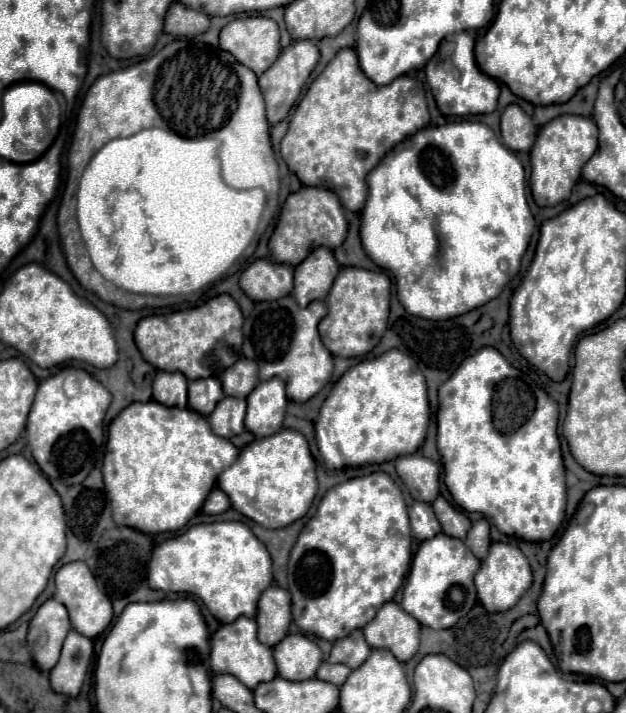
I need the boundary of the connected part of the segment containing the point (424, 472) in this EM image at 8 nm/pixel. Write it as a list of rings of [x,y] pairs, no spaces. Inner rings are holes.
[[[413,453],[395,459],[395,469],[417,501],[433,503],[439,495],[439,467],[431,459]]]

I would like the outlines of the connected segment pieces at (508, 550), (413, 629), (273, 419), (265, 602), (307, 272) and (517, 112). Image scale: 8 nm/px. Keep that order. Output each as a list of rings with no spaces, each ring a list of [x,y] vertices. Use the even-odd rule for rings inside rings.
[[[493,543],[487,559],[481,561],[481,569],[475,575],[477,595],[487,611],[511,609],[521,599],[521,595],[531,587],[531,583],[533,583],[533,575],[527,557],[521,553],[517,545],[509,545],[509,543]]]
[[[395,601],[385,603],[375,619],[363,627],[371,647],[389,649],[399,661],[409,661],[419,649],[419,621],[407,615]]]
[[[281,379],[261,381],[247,397],[245,428],[255,437],[267,437],[281,429],[287,395]]]
[[[271,585],[259,599],[255,619],[259,625],[259,641],[275,647],[291,625],[291,593],[279,585]]]
[[[317,247],[309,257],[295,267],[295,289],[293,297],[299,307],[307,307],[315,299],[325,299],[335,277],[339,273],[339,263],[327,247]]]
[[[509,105],[501,115],[501,139],[513,151],[527,153],[537,137],[537,127],[531,117],[519,107]]]

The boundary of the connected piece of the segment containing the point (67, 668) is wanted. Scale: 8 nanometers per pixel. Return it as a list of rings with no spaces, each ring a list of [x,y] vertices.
[[[69,631],[61,649],[61,657],[57,665],[49,671],[53,691],[69,697],[77,697],[81,691],[87,667],[91,663],[91,657],[93,657],[91,639],[79,635],[77,631]]]

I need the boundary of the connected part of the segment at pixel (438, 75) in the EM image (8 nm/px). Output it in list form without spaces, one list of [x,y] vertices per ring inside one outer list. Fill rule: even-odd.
[[[468,31],[455,33],[445,39],[437,51],[437,55],[427,63],[425,75],[431,85],[431,93],[435,97],[437,107],[443,115],[483,115],[493,113],[499,99],[499,85],[495,79],[483,75],[475,65],[475,38]]]

